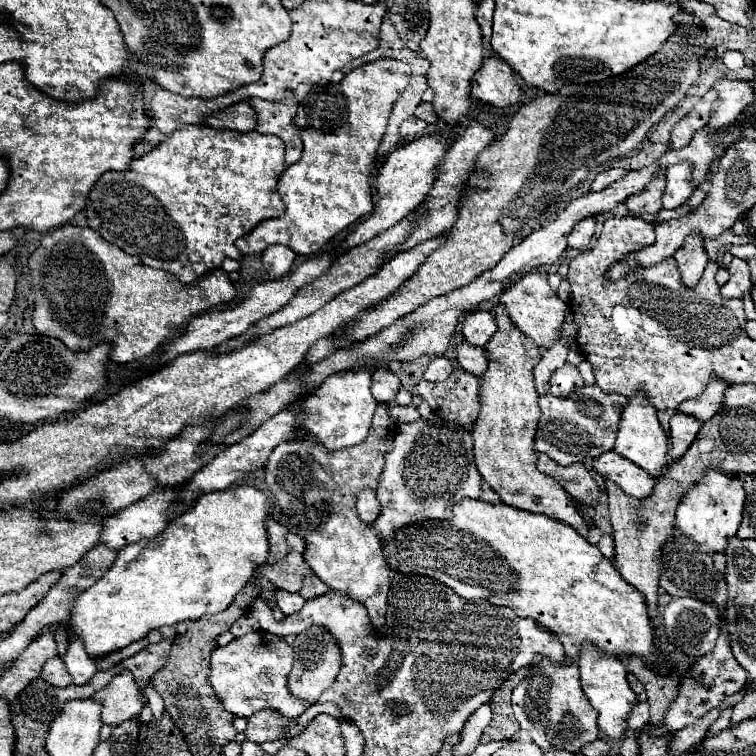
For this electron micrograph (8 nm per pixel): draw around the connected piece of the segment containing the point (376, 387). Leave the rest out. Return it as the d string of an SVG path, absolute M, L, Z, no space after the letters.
M378 367L372 373L372 395L378 403L392 401L400 389L400 379L386 367Z

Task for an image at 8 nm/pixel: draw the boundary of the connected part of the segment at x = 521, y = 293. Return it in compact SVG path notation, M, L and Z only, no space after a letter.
M528 273L520 281L516 281L512 287L508 287L500 295L500 303L506 307L510 319L516 323L516 327L526 333L530 339L536 341L540 347L552 345L556 337L560 337L560 325L564 323L564 311L566 303L560 301L560 297L550 289L548 285L548 273Z

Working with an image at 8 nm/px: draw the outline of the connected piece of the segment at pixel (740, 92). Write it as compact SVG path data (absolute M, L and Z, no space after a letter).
M720 79L712 85L718 99L712 105L708 129L718 129L736 121L742 111L752 103L752 85L742 79Z

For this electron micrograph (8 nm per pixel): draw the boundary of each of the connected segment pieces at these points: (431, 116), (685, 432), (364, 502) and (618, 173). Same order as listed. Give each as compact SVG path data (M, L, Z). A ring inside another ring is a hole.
M420 103L418 109L414 111L414 115L418 115L418 119L422 119L426 123L436 121L436 111L432 111L432 103Z
M676 413L670 419L670 457L672 461L678 461L680 457L684 457L686 449L694 443L698 431L700 431L700 421L690 415Z
M366 489L366 491L362 491L362 493L358 495L356 507L358 507L360 519L362 519L366 525L370 525L370 523L380 515L380 503L378 503L374 491L370 491L370 489Z
M620 167L598 173L598 175L596 175L596 179L594 179L594 183L592 183L592 191L600 191L600 189L604 189L604 187L612 185L614 181L622 179L626 173L628 173L628 171L624 171L624 169L620 169Z

